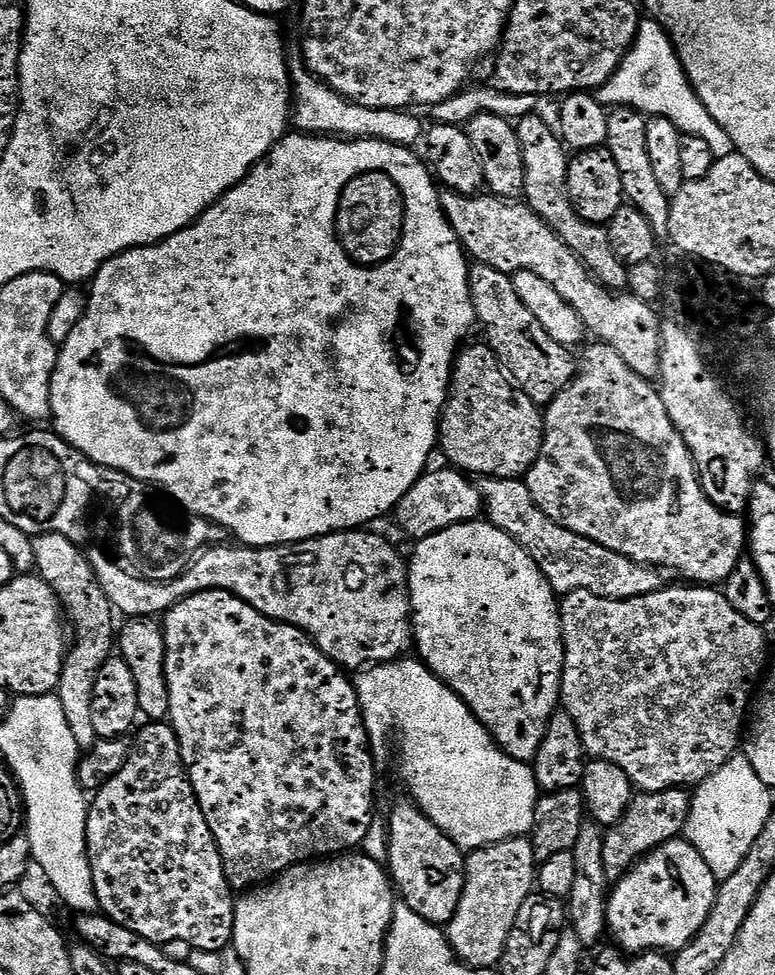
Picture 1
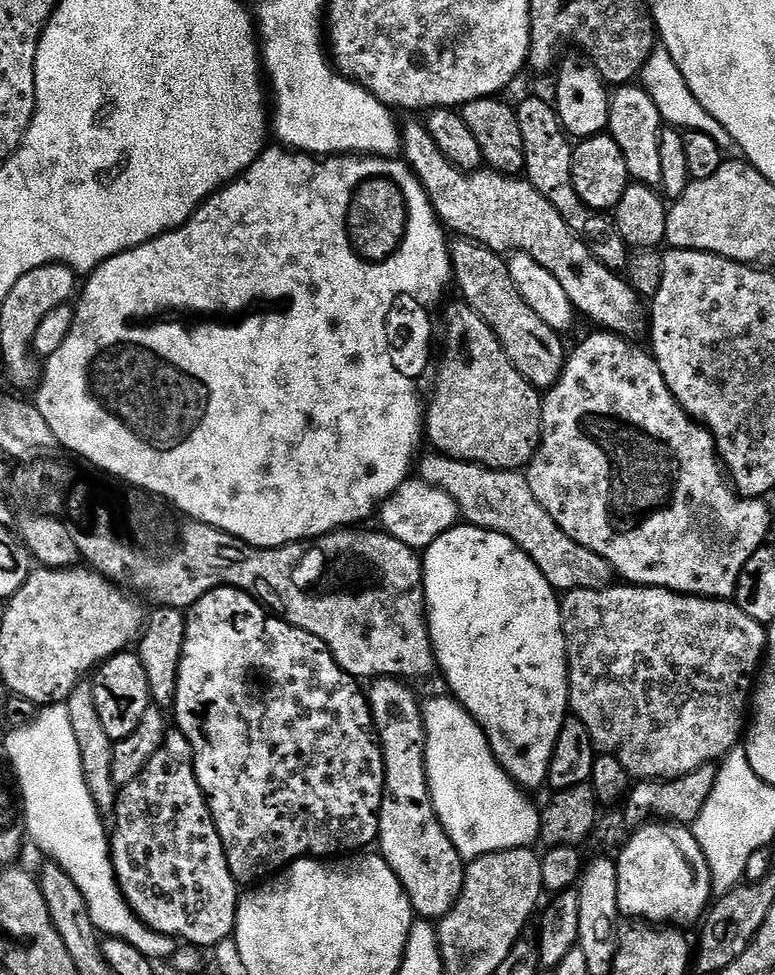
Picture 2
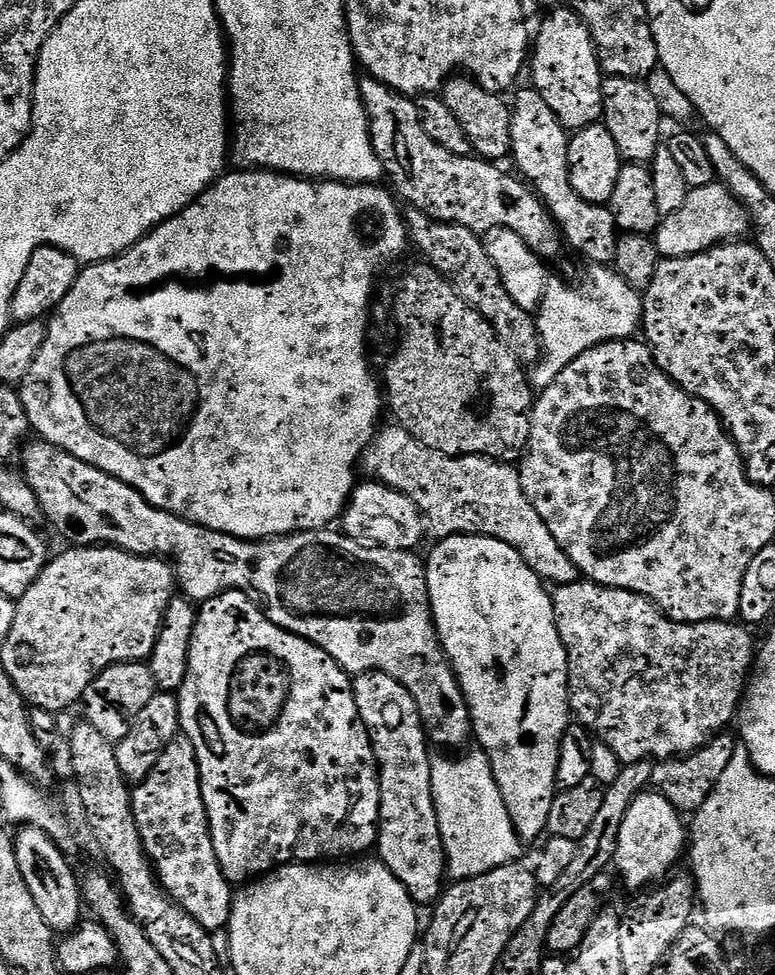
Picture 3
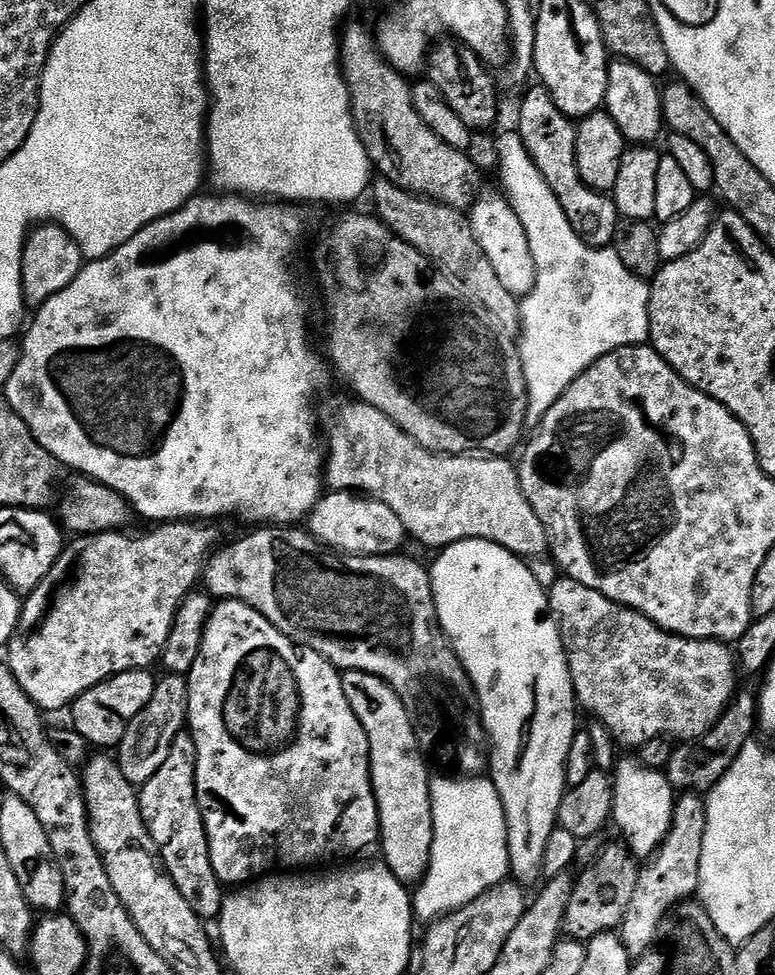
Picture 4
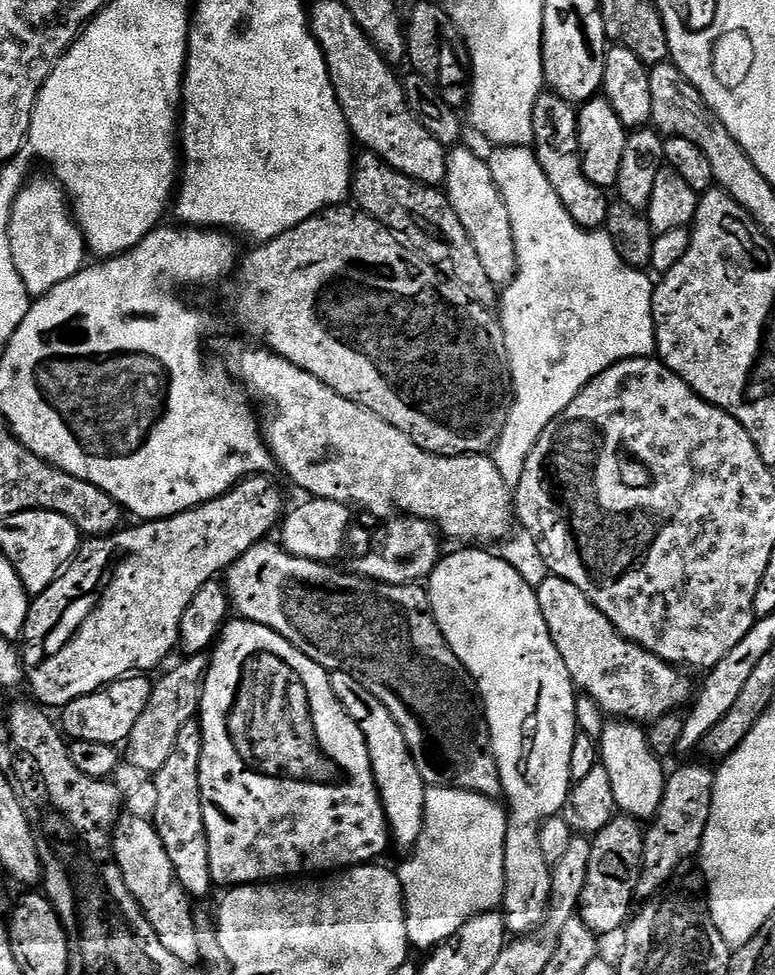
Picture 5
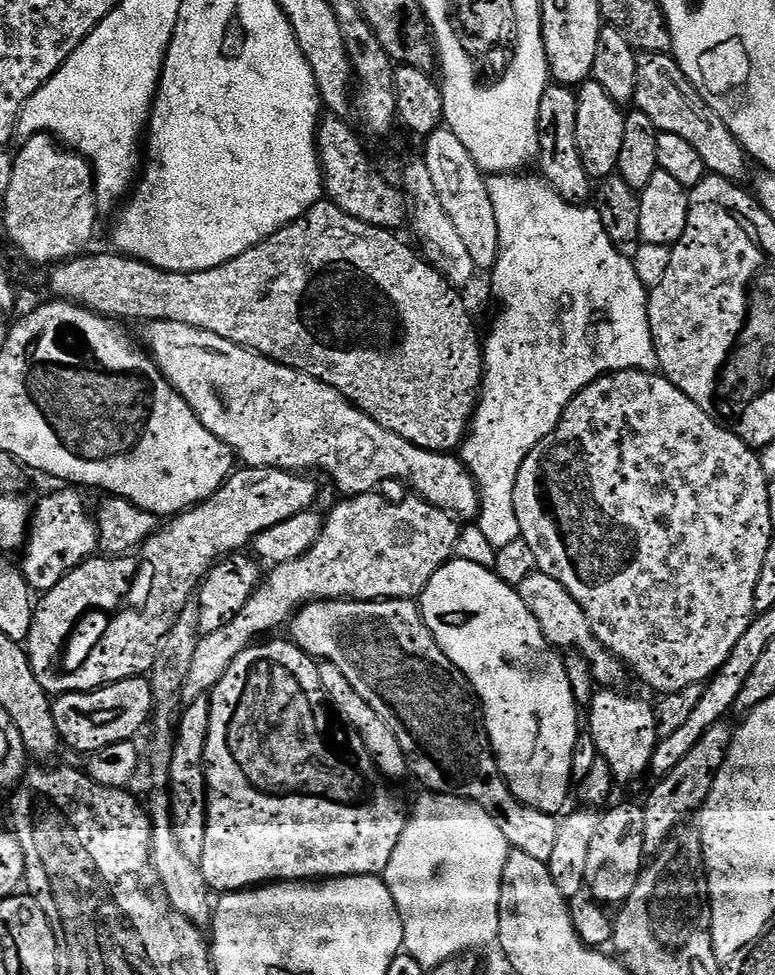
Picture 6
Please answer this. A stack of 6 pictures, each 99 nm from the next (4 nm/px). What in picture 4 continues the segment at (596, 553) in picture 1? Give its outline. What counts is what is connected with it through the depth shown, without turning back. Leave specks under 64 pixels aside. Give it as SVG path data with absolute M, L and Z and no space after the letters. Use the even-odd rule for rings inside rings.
M351 402L332 420L332 425L328 428L328 444L326 440L326 484L329 489L338 492L347 492L349 490L372 497L373 500L380 500L386 506L390 506L390 510L394 510L394 514L398 514L398 518L402 518L405 529L409 533L416 535L416 540L420 544L425 544L428 548L436 548L435 550L443 550L449 544L456 544L460 540L489 540L498 546L502 546L506 550L513 552L515 556L521 558L533 558L532 556L545 555L546 540L544 523L538 518L538 514L534 514L534 510L530 506L530 502L526 502L526 494L522 494L520 489L520 473L515 463L511 464L508 458L493 458L487 454L465 454L462 456L445 456L439 452L427 452L421 444L416 444L414 438L410 438L401 430L396 423L390 418L386 418L386 414L382 414L382 410L378 410L374 406L363 402Z

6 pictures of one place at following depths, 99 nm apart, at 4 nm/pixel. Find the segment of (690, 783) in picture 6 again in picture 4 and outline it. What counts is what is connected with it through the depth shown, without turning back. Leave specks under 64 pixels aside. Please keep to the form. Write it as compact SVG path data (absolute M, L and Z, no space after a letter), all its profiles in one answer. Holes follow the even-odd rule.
M694 792L677 795L672 829L661 842L660 849L643 861L638 886L634 886L634 898L630 898L630 906L626 906L626 914L618 929L620 941L626 946L629 957L640 957L656 940L656 932L660 923L668 918L668 913L676 905L691 901L697 895L707 817L708 805L703 795Z

